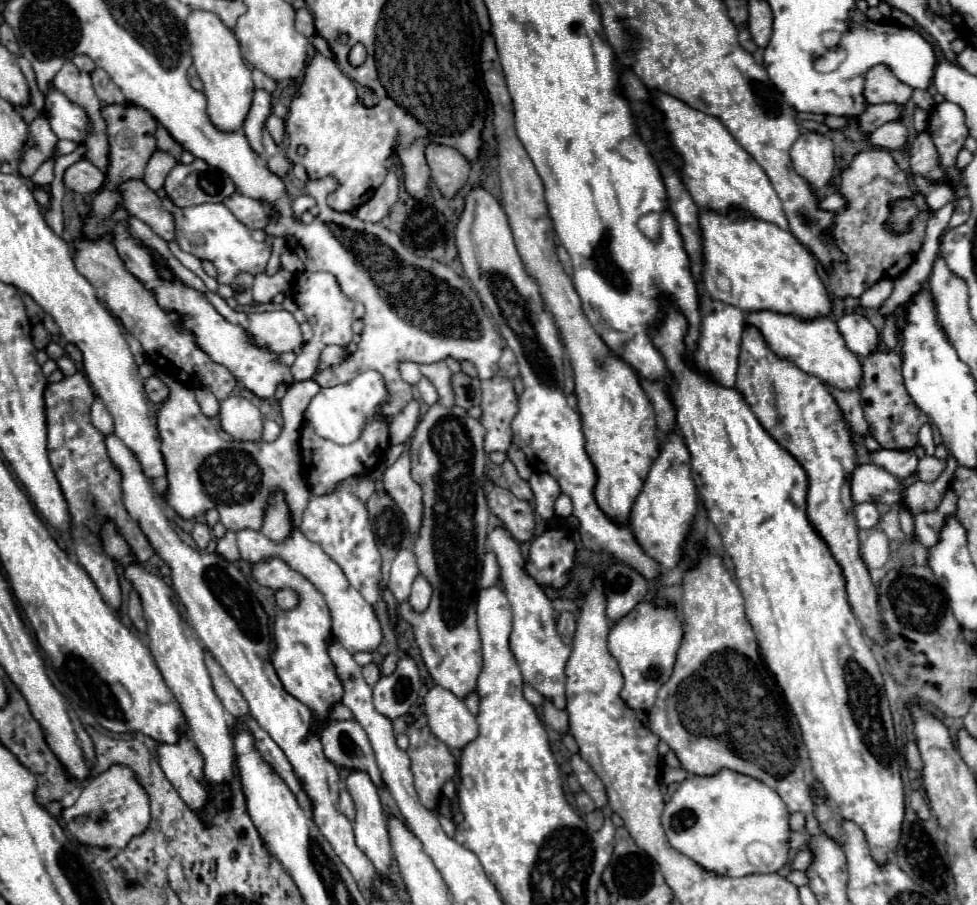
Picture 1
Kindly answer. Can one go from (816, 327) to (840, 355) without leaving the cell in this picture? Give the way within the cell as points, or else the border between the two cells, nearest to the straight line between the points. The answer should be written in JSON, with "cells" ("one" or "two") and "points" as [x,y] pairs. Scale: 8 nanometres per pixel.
{"cells":"one","points":[[829,356]]}

